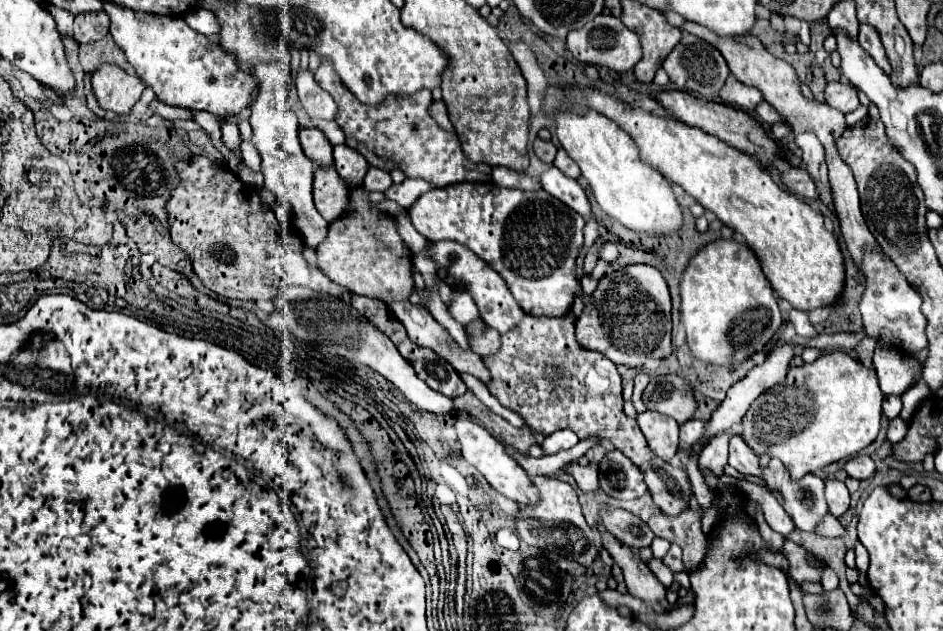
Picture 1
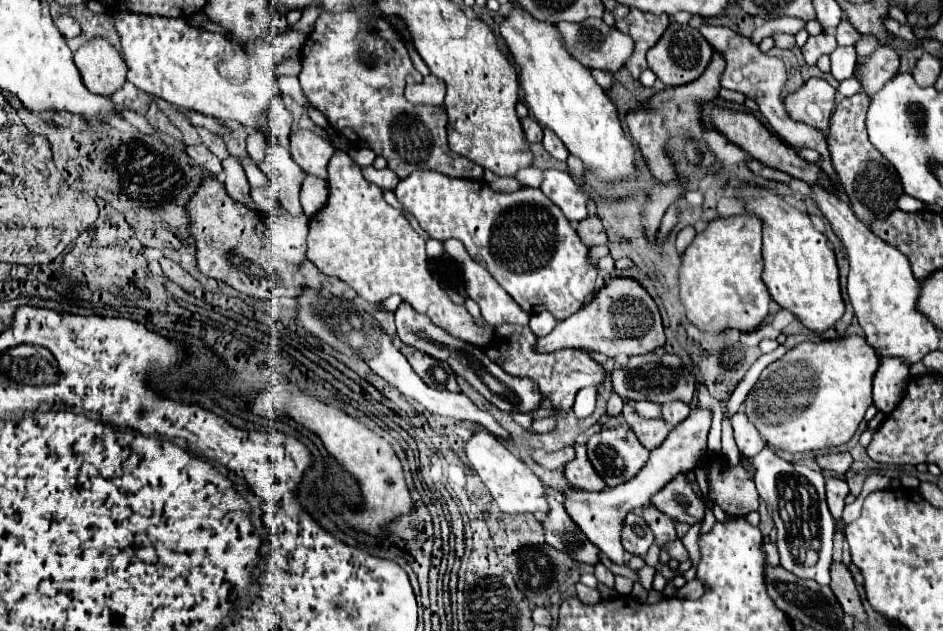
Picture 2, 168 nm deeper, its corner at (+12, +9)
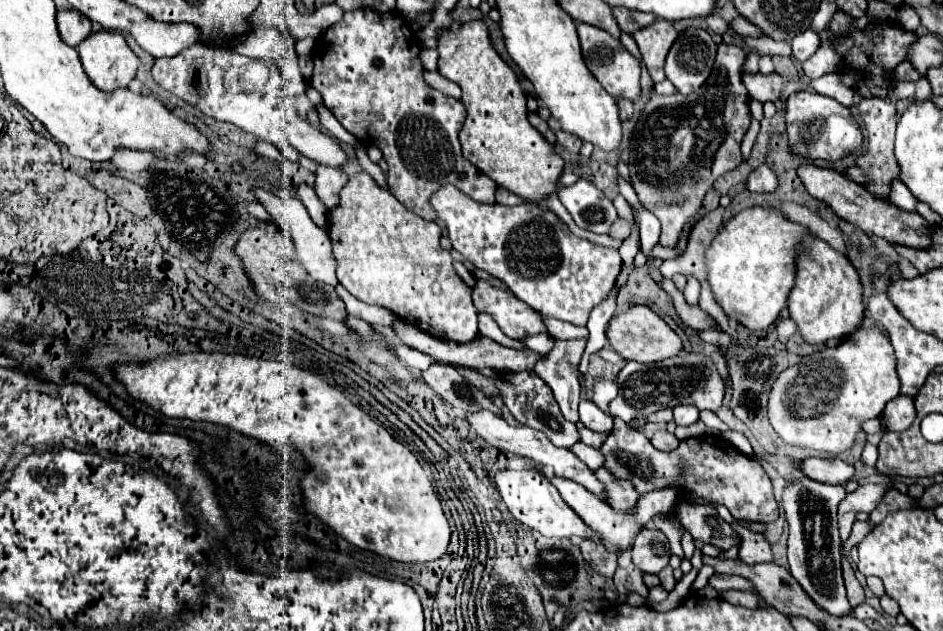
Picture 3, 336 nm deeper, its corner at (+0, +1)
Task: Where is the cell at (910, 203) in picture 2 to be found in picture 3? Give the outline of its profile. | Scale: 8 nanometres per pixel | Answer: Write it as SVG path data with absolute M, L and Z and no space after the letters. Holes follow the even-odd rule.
M898 180L898 184L892 182L890 202L894 206L898 206L900 210L906 210L906 212L916 212L916 206L918 206L918 198L914 198L912 192L908 192L908 188L900 180Z

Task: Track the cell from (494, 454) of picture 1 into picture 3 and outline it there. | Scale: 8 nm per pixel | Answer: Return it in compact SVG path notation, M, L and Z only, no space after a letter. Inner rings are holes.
M500 470L494 476L494 484L500 490L510 514L522 522L528 528L538 530L544 536L550 538L570 538L570 536L578 536L578 538L596 538L594 532L590 532L590 528L586 528L586 524L582 524L582 520L578 520L578 516L574 516L574 510L570 510L564 500L558 496L558 490L552 486L552 482L548 478L544 478L538 470Z

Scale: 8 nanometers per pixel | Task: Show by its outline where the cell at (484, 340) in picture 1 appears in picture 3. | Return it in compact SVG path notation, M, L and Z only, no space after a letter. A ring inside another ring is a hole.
M358 172L350 176L340 192L340 204L330 210L328 236L332 242L332 254L338 264L338 282L358 300L392 310L402 320L430 332L442 340L470 342L478 336L478 318L472 304L472 288L466 286L452 268L450 252L440 246L440 226L436 222L422 220L414 212L406 210L388 192L378 188L370 174Z

